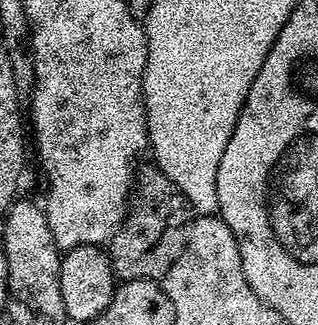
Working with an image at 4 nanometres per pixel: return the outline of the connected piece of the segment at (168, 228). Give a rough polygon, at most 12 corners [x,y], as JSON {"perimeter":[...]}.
{"perimeter":[[155,164],[110,240],[125,282],[163,279],[180,255],[184,197]]}

